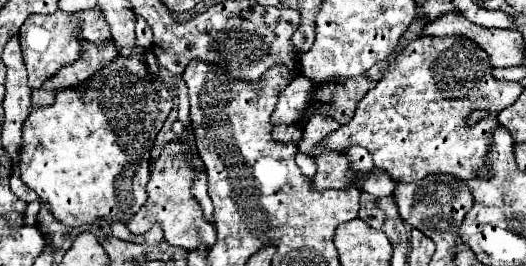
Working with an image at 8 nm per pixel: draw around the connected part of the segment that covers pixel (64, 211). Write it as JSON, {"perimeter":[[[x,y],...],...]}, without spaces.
{"perimeter":[[[138,16],[132,56],[116,56],[84,86],[56,92],[50,106],[32,108],[22,124],[20,178],[66,226],[90,224],[98,216],[126,222],[146,202],[150,150],[174,106],[170,86],[148,70],[144,50],[150,46],[152,28]]]}

